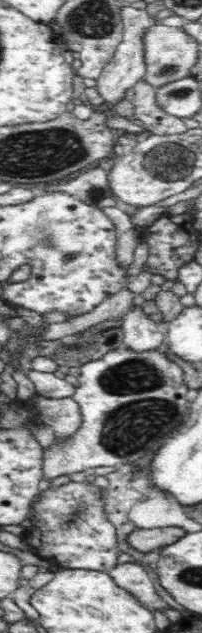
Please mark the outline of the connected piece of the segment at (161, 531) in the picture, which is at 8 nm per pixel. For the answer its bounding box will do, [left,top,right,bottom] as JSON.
[125,526,185,553]

